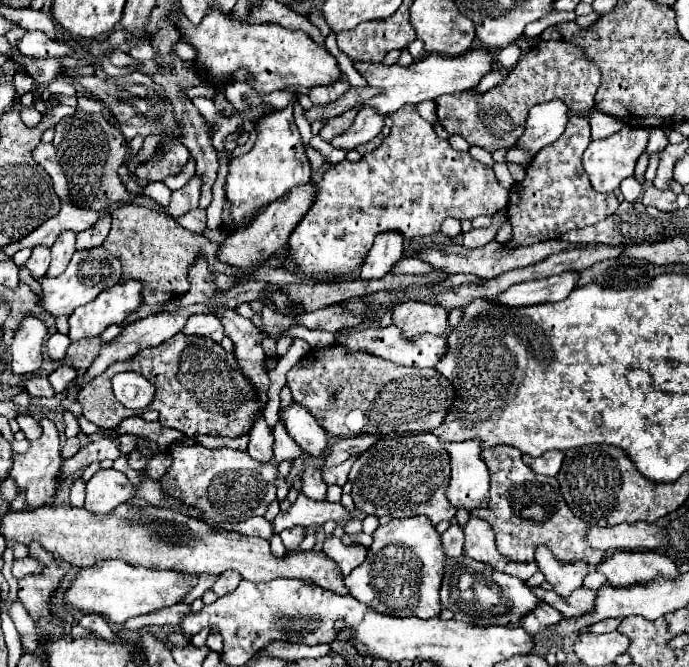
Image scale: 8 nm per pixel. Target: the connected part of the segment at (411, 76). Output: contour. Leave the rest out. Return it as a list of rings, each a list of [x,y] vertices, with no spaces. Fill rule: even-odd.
[[[473,49],[459,57],[445,57],[445,55],[425,55],[423,59],[415,61],[409,69],[401,65],[383,65],[383,63],[353,63],[353,67],[365,77],[367,87],[381,89],[379,95],[367,99],[363,107],[371,107],[381,115],[391,115],[403,105],[417,105],[427,99],[435,99],[445,93],[459,93],[477,87],[479,79],[493,69],[493,55],[485,49]]]

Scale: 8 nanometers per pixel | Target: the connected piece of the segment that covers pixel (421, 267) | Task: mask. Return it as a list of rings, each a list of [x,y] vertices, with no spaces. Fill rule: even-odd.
[[[417,257],[401,259],[401,261],[391,269],[391,273],[409,273],[409,275],[421,275],[421,273],[433,273],[433,271],[439,271],[439,269],[433,269],[433,265],[417,259]]]

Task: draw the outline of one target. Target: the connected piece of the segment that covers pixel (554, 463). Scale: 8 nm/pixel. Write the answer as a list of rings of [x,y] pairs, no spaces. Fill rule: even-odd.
[[[549,451],[543,457],[529,457],[523,455],[525,465],[529,465],[529,469],[533,469],[537,475],[557,475],[561,463],[563,463],[565,453],[563,451]]]

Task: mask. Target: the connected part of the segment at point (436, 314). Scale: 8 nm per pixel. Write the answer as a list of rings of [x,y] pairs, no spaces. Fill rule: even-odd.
[[[405,301],[397,305],[393,309],[393,319],[409,339],[421,333],[443,335],[447,329],[447,309],[423,301]]]

